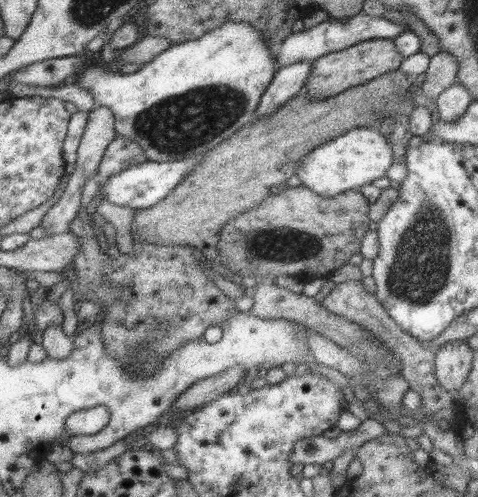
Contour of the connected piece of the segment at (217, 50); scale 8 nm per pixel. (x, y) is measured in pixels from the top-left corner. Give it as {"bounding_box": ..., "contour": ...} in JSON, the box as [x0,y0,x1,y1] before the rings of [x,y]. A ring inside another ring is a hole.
{"bounding_box":[73,21,277,162],"contour":[[[225,21],[220,27],[197,37],[194,41],[184,41],[184,43],[171,45],[168,49],[161,51],[156,57],[153,57],[149,62],[143,64],[141,69],[135,71],[135,73],[122,75],[119,72],[107,72],[105,67],[87,67],[77,74],[77,78],[73,84],[89,92],[92,95],[96,107],[109,109],[109,113],[114,117],[114,132],[117,136],[127,137],[141,146],[141,150],[143,150],[143,154],[145,154],[145,159],[149,161],[166,162],[195,158],[213,149],[219,145],[219,143],[228,139],[233,133],[242,129],[246,124],[250,124],[254,121],[255,107],[257,107],[257,103],[259,103],[261,93],[265,91],[265,87],[269,85],[269,81],[271,81],[277,71],[272,49],[273,47],[271,45],[269,45],[268,48],[266,40],[260,35],[260,31],[256,31],[251,25]]]}

